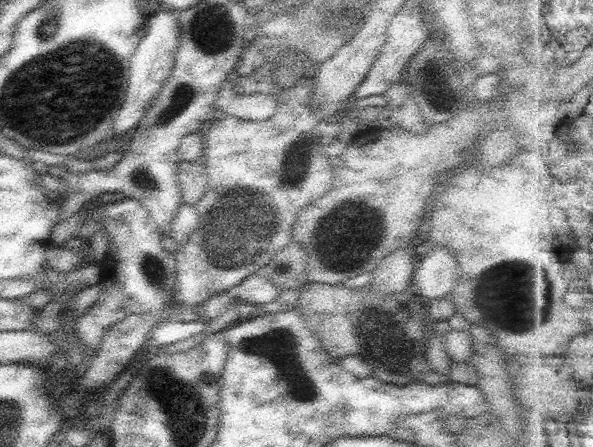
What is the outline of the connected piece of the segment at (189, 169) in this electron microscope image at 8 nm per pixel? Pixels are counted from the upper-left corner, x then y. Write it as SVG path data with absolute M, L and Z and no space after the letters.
M179 161L176 169L177 179L183 198L183 203L194 206L205 196L208 187L208 173L204 161Z

